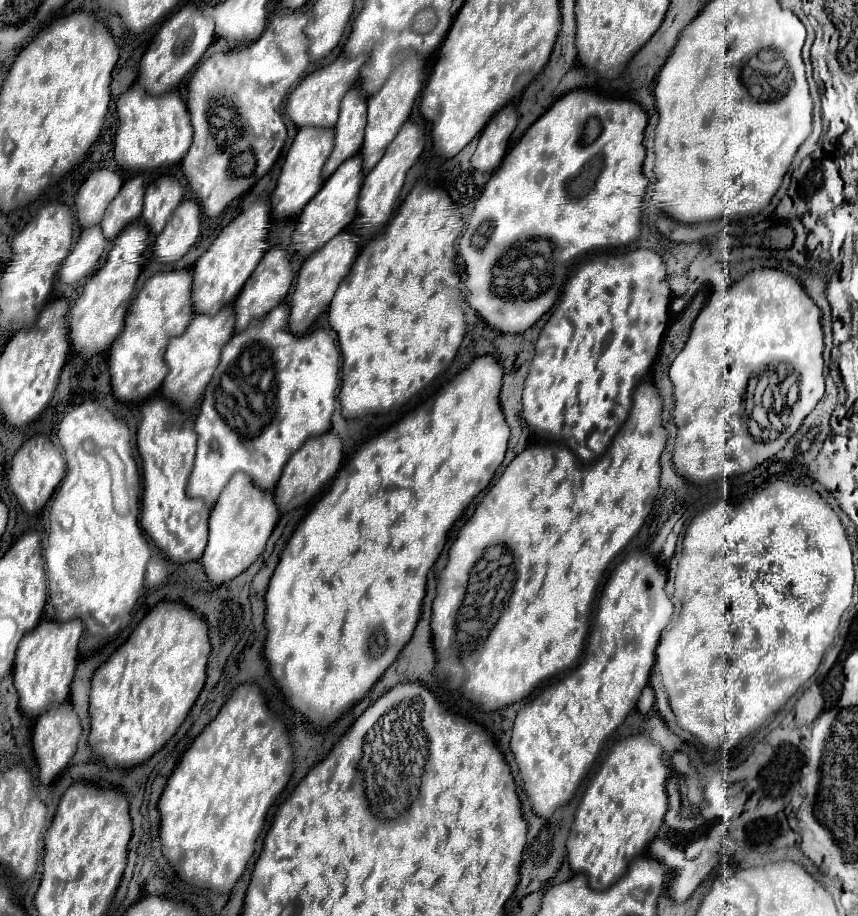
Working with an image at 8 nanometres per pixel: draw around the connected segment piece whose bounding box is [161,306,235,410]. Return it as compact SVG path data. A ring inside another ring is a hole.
M225 306L215 316L197 314L187 330L169 342L165 352L165 364L169 368L169 374L163 380L161 396L173 402L175 406L183 410L193 410L199 406L201 396L205 392L205 386L209 384L221 356L221 348L231 340L235 328L235 312L231 306Z

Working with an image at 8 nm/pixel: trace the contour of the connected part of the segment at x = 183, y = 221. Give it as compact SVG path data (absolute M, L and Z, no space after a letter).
M193 200L181 202L173 212L171 220L167 222L165 230L155 240L155 254L163 262L177 262L181 260L189 248L197 242L201 232L201 210Z

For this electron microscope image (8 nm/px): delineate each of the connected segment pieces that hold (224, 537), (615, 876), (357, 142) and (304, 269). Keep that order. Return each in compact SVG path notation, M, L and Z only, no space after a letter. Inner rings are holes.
M235 474L221 492L209 518L209 544L201 558L209 582L223 584L247 570L259 554L279 520L279 510L271 492L261 492L245 474Z
M643 734L617 744L591 780L571 826L567 858L573 872L589 878L591 888L605 890L617 882L637 854L655 838L667 812L667 766L661 748ZM601 862L601 864L597 864Z
M353 86L341 100L341 114L335 124L335 146L323 166L323 180L329 178L341 162L359 154L365 130L365 96Z
M345 230L345 232L337 234L333 240L329 240L321 250L317 250L313 256L309 256L305 260L305 264L299 270L295 292L293 292L293 298L291 298L291 322L289 322L289 328L291 328L293 334L303 336L311 328L311 324L319 318L319 314L329 308L329 302L335 296L335 290L337 290L339 282L351 270L351 264L353 264L355 256L357 256L357 250L359 248L357 248L355 234Z

